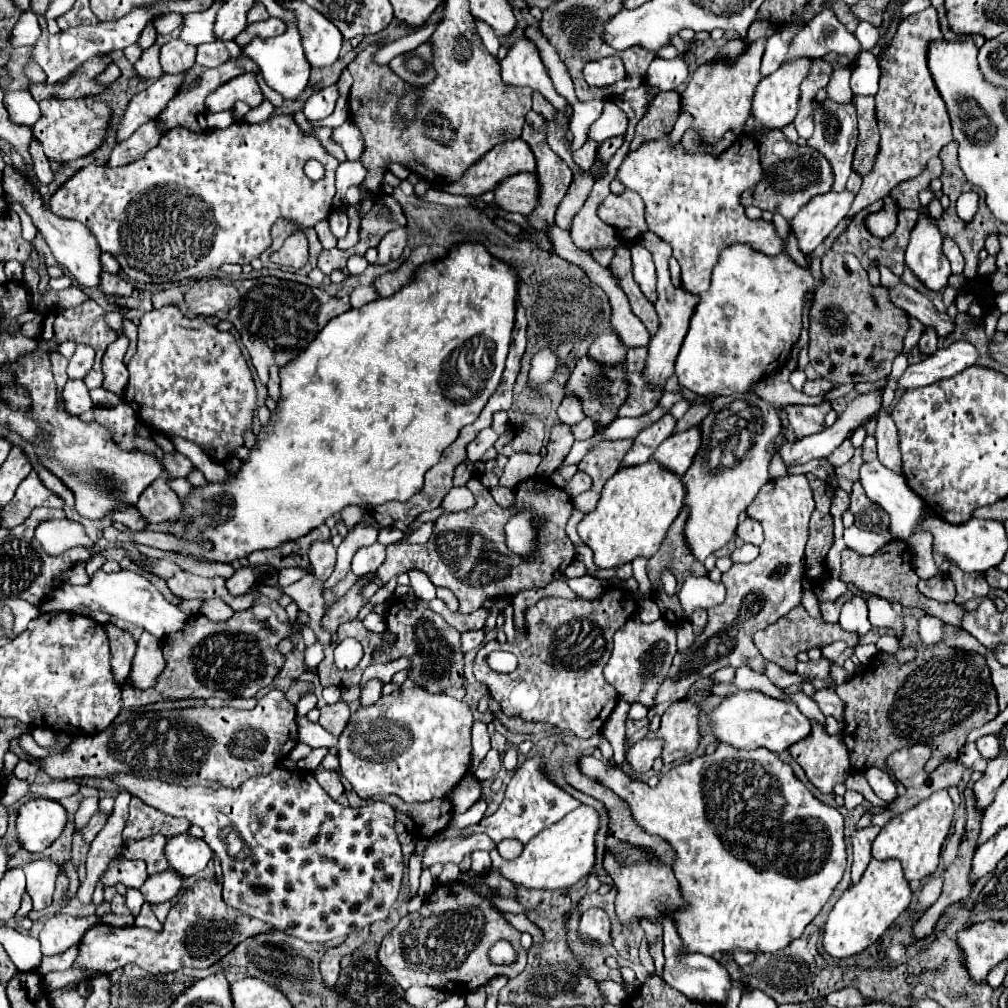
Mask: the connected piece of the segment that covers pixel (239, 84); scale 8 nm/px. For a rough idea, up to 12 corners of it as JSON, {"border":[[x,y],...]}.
{"border":[[256,73],[220,85],[206,111],[228,111],[244,101],[256,107],[264,101]]}

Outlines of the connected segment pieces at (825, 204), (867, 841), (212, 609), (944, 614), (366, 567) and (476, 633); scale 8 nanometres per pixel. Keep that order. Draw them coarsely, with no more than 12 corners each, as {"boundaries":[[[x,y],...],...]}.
{"boundaries":[[[828,191],[790,221],[804,253],[846,217],[854,193]],[[868,825],[852,833],[852,883],[870,863],[870,845],[880,827]],[[222,599],[200,607],[210,621],[226,621],[234,613]],[[890,541],[874,555],[842,553],[844,583],[890,603],[924,609],[950,625],[978,609],[940,605],[924,597],[904,541]],[[380,543],[358,549],[354,575],[378,571],[386,557]],[[482,629],[462,633],[462,647],[470,651],[484,639]]]}

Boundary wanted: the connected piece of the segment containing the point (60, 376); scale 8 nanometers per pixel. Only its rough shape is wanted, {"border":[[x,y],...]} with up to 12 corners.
{"border":[[52,351],[52,373],[58,389],[58,407],[62,405],[62,385],[66,385],[68,359]]}

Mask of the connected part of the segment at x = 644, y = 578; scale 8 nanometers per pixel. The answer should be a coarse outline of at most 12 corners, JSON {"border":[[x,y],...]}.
{"border":[[648,557],[632,561],[634,577],[640,583],[640,591],[650,591],[646,575]]}

